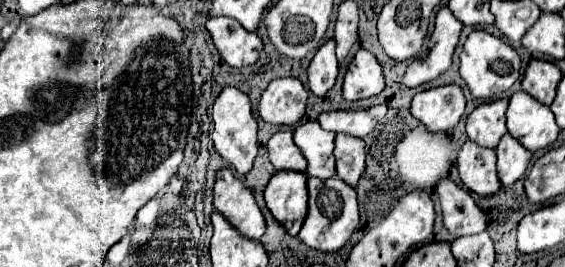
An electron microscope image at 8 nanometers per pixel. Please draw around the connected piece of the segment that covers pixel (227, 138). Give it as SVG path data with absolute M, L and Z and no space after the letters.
M225 87L213 103L213 133L211 139L215 143L217 153L229 161L237 173L249 173L253 167L253 159L259 151L257 143L257 121L251 115L251 101L245 93L235 87Z

